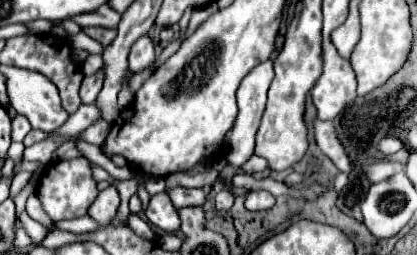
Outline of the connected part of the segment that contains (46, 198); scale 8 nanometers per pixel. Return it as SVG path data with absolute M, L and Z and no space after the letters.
M75 158L75 160L61 160L57 164L49 164L39 180L37 196L41 200L43 210L53 222L59 220L69 220L69 218L81 218L87 214L89 206L95 202L98 195L97 184L91 176L89 162L85 158Z

